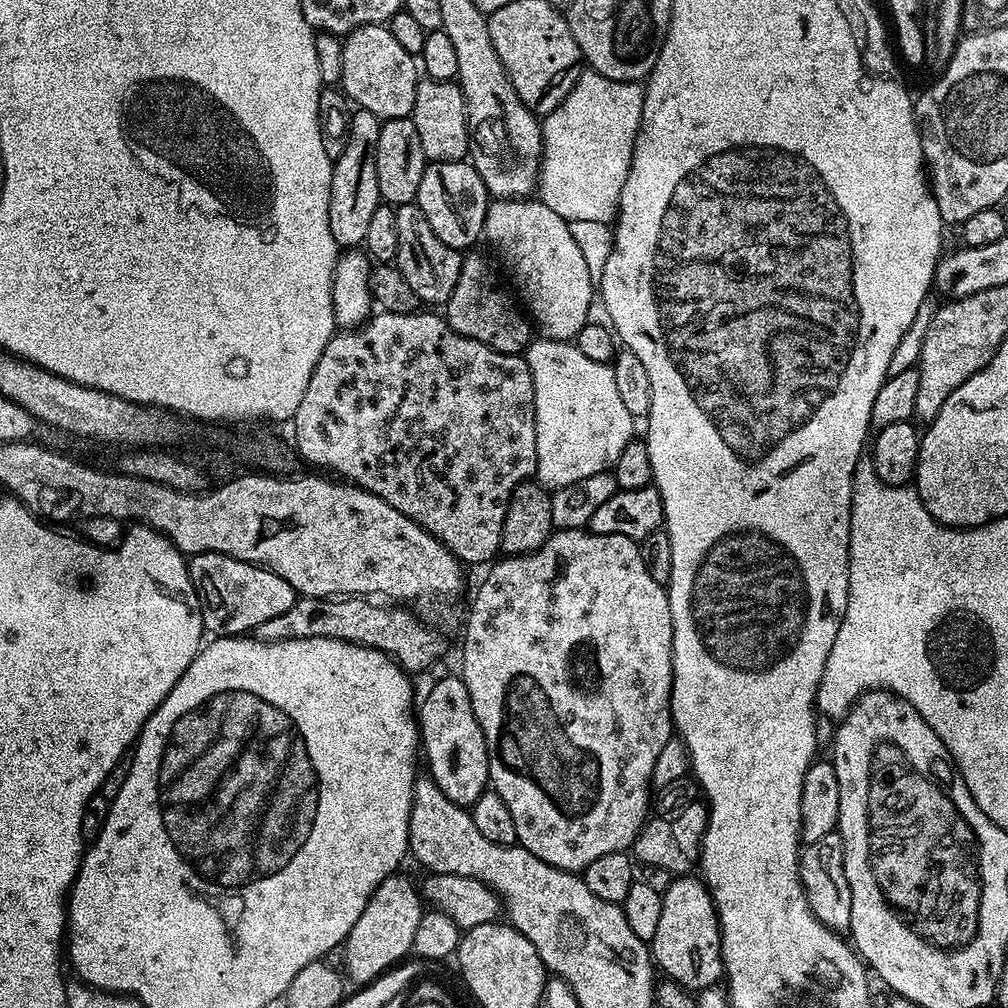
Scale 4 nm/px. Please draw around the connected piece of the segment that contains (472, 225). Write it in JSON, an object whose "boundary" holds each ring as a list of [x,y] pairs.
{"boundary":[[[438,160],[429,163],[422,174],[422,182],[418,182],[418,194],[416,195],[415,204],[420,207],[422,214],[426,214],[426,222],[430,222],[430,230],[446,242],[446,246],[457,250],[468,250],[472,243],[481,239],[486,222],[486,214],[490,197],[478,170],[467,160]]]}

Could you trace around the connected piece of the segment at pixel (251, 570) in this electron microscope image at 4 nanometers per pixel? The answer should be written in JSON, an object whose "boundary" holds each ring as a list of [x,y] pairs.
{"boundary":[[[199,552],[188,560],[188,573],[200,599],[204,631],[216,638],[255,633],[262,622],[270,622],[270,618],[286,614],[298,599],[298,593],[286,578],[274,574],[269,568],[226,554]]]}

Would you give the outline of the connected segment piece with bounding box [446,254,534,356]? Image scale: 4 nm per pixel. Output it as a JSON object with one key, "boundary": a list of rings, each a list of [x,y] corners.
{"boundary":[[[470,255],[464,256],[462,270],[458,274],[458,286],[454,286],[454,294],[450,294],[446,305],[448,325],[458,334],[474,342],[482,342],[482,346],[490,346],[502,354],[515,356],[523,353],[534,339],[534,328],[529,317],[518,307],[513,293],[508,293],[500,285],[491,266],[482,257]]]}

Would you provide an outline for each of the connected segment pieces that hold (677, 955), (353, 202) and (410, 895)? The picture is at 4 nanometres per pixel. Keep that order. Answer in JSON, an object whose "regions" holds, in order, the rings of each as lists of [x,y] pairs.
{"regions":[[[[684,874],[673,879],[662,895],[664,905],[662,918],[658,922],[658,934],[650,942],[652,959],[657,969],[667,979],[689,990],[703,990],[719,985],[724,976],[720,920],[716,917],[716,903],[712,900],[707,884],[695,875]]],[[[363,110],[353,111],[348,121],[346,150],[342,150],[342,154],[332,166],[330,234],[334,234],[334,242],[344,250],[352,250],[363,245],[370,218],[382,202],[376,169],[376,147],[381,123],[374,114]]],[[[390,875],[378,885],[366,902],[366,910],[362,910],[358,922],[354,922],[343,943],[346,948],[344,968],[347,975],[362,980],[360,982],[373,981],[393,966],[399,965],[412,952],[414,930],[418,930],[422,915],[422,896],[417,885],[415,888],[406,877],[400,875]]]]}

